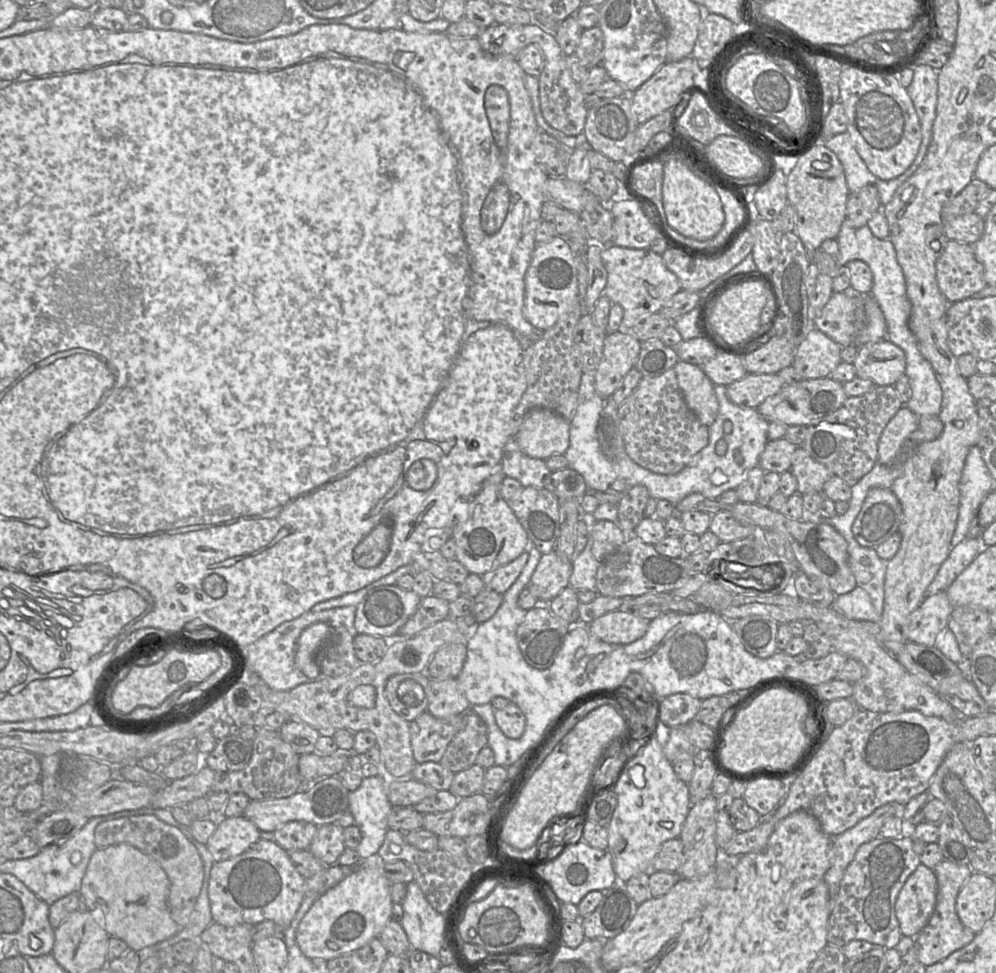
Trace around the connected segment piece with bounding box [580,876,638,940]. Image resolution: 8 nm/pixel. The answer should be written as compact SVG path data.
M616 876L616 883L609 888L608 890L603 891L603 898L598 905L598 907L588 916L581 918L581 925L584 930L585 939L594 939L594 940L609 940L623 932L627 926L630 924L634 915L636 914L638 904L633 900L629 895L625 887L626 882L618 881Z

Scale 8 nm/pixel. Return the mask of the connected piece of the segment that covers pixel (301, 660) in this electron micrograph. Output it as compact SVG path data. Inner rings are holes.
M314 623L303 630L298 638L295 651L295 665L309 679L321 676L317 663L317 654L331 636L332 626L326 623Z

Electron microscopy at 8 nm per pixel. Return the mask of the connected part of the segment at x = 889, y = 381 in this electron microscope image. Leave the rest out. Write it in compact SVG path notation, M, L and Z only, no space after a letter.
M886 338L860 346L853 365L857 377L870 380L875 386L894 386L898 379L905 374L906 356L899 346Z

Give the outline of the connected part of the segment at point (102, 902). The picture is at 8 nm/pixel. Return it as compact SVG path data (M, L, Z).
M119 843L93 852L79 894L90 911L103 911L110 937L125 941L138 952L172 937L181 928L168 910L169 890L169 878L157 861L131 844Z

